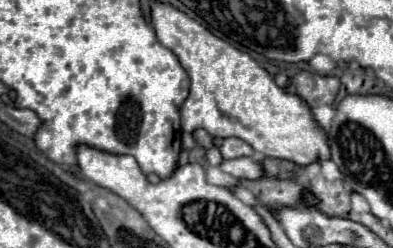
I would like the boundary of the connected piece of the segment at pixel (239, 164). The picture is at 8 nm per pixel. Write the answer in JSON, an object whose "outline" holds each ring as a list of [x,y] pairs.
{"outline":[[[240,157],[240,159],[232,159],[232,161],[222,161],[220,169],[230,173],[232,177],[238,177],[238,179],[260,179],[262,177],[260,161],[252,159],[252,157]]]}

